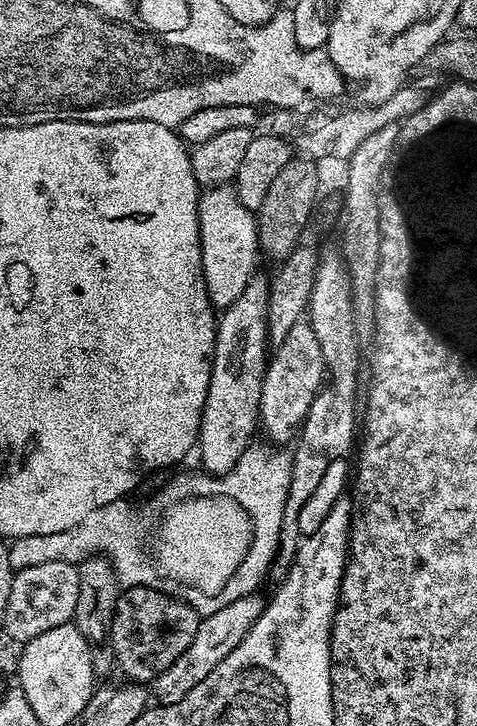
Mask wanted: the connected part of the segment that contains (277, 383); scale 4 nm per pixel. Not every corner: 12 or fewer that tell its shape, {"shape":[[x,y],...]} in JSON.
{"shape":[[311,323],[295,324],[264,374],[260,422],[286,442],[326,369]]}

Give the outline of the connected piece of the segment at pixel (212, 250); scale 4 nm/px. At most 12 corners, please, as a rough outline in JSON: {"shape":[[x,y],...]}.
{"shape":[[232,186],[200,198],[208,298],[231,307],[256,272],[260,228]]}

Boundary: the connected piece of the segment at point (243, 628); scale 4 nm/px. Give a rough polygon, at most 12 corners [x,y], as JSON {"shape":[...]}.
{"shape":[[260,594],[209,611],[189,648],[155,676],[160,704],[182,702],[263,614]]}

